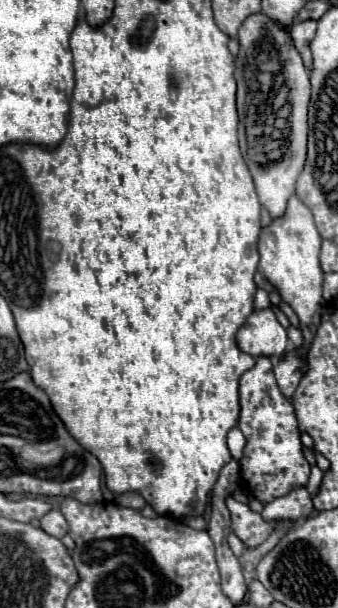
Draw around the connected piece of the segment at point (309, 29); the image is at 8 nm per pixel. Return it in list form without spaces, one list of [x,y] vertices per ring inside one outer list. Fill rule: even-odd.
[[[298,21],[290,29],[290,37],[294,41],[294,47],[304,59],[306,69],[312,69],[312,55],[310,55],[310,41],[316,33],[316,21]]]

